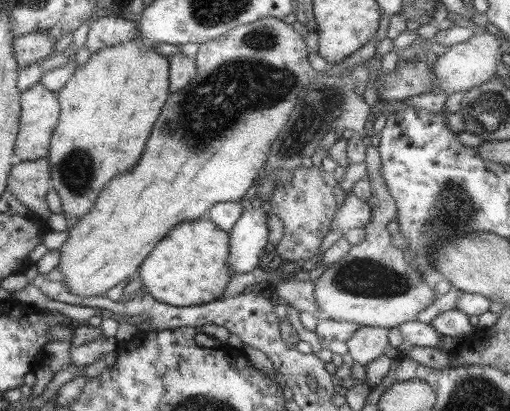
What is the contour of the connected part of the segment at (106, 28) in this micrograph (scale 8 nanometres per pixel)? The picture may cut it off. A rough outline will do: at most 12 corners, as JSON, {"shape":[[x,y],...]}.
{"shape":[[101,16],[91,23],[89,53],[136,36],[136,21]]}

